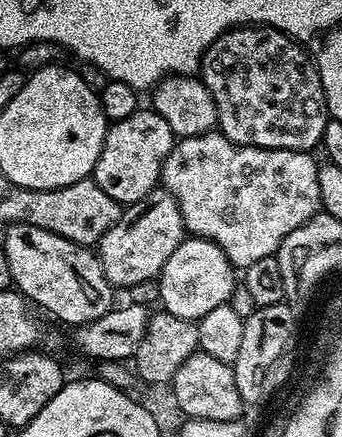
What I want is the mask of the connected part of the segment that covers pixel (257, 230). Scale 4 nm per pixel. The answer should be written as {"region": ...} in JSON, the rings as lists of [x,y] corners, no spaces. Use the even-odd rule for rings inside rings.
{"region":[[[218,131],[203,133],[200,137],[180,137],[176,140],[173,151],[163,164],[161,185],[166,192],[173,195],[173,199],[181,211],[184,230],[190,236],[201,237],[206,241],[217,243],[225,251],[225,255],[231,260],[232,265],[246,267],[257,263],[257,259],[275,256],[275,252],[281,247],[285,235],[289,235],[289,231],[297,231],[297,227],[301,227],[310,217],[314,217],[316,213],[320,212],[323,203],[321,199],[321,183],[319,182],[321,165],[320,162],[315,162],[311,156],[310,152],[302,153],[301,151],[285,151],[284,149],[258,149],[252,145],[235,145]]]}

